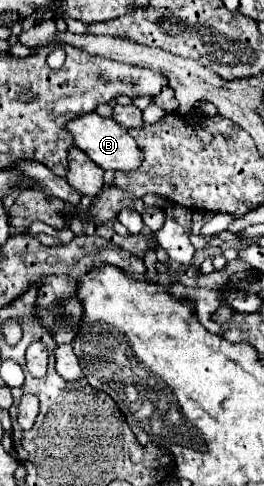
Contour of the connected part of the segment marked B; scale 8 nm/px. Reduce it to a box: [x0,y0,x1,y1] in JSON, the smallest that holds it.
[67,112,143,172]

